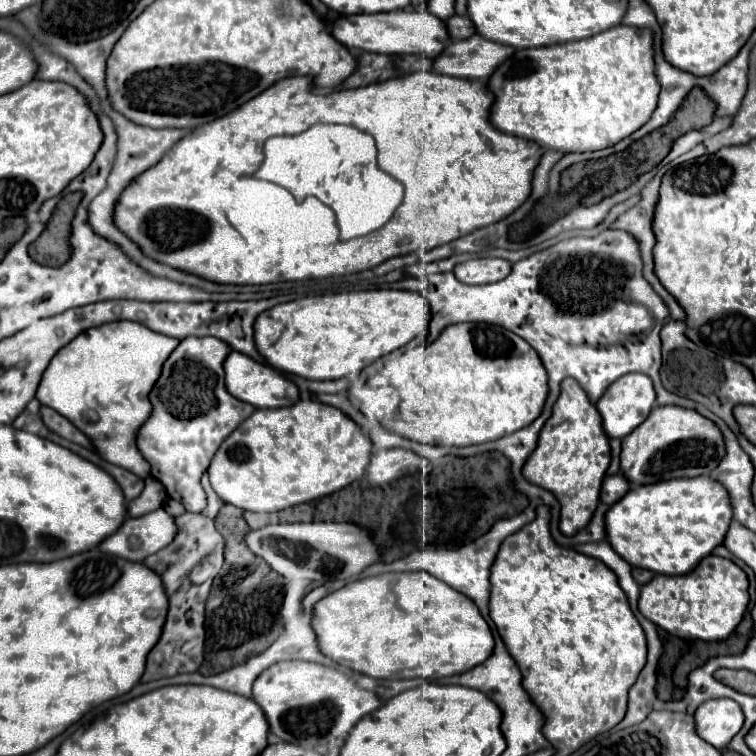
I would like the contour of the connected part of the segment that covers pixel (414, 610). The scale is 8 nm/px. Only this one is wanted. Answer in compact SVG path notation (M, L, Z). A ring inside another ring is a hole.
M389 572L355 580L333 594L327 594L315 606L313 630L317 632L319 648L325 656L373 678L409 676L411 672L413 678L425 680L453 676L485 662L495 648L493 632L475 602L427 572Z

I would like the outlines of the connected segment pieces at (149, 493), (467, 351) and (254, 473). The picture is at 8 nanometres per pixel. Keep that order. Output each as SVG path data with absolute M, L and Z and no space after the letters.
M149 476L145 480L145 488L139 494L139 498L135 498L127 504L127 514L129 516L141 516L141 514L147 514L151 510L157 510L163 506L165 498L167 498L167 494L165 494L163 484L159 480L155 480L153 476Z
M465 322L465 324L453 324L453 326L447 326L441 336L429 344L429 346L417 346L413 350L405 350L403 354L399 356L389 356L381 370L365 380L363 384L357 384L353 382L347 396L355 402L355 406L367 414L369 418L375 418L379 424L383 424L385 428L405 436L405 438L411 438L411 440L417 440L417 442L423 442L423 444L433 444L433 446L471 446L471 444L483 444L483 442L491 442L491 440L497 440L497 438L503 438L511 432L517 432L521 428L525 428L527 424L531 424L539 412L543 412L543 406L545 406L545 400L547 400L547 394L549 394L549 386L547 386L547 372L539 360L539 354L523 340L519 338L517 334L513 334L511 330L503 328L503 326L493 326L493 324L485 324L485 322Z
M299 400L299 404L285 408L255 410L247 420L243 420L243 424L231 432L231 436L221 444L219 452L211 460L209 478L213 490L227 504L251 512L279 512L283 508L333 494L359 480L369 464L371 448L373 444L361 426L339 408L313 400Z

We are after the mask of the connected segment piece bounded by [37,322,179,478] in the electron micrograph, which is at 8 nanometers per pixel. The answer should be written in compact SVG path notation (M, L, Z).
M111 322L111 324L89 328L87 332L79 334L71 344L67 344L53 356L37 388L37 400L43 406L49 406L61 416L65 416L77 430L81 430L95 446L95 452L103 456L103 460L111 464L119 464L121 468L127 468L129 472L147 478L149 464L139 454L135 438L137 438L137 430L153 412L153 406L149 402L149 392L161 374L163 362L169 358L169 354L175 350L177 344L179 340L151 332L139 322Z

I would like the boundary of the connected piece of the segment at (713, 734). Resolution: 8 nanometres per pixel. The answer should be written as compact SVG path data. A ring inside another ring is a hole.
M731 698L707 700L695 712L697 734L719 750L725 750L733 736L741 730L745 716L741 706Z

